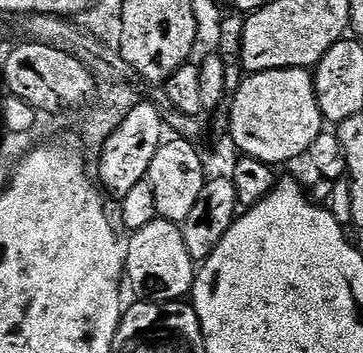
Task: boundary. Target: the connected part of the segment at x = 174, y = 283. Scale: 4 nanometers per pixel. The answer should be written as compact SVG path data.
M155 219L147 226L129 234L130 242L124 245L124 277L134 288L134 297L147 301L180 301L191 296L196 276L196 262L185 247L181 228L173 221Z

